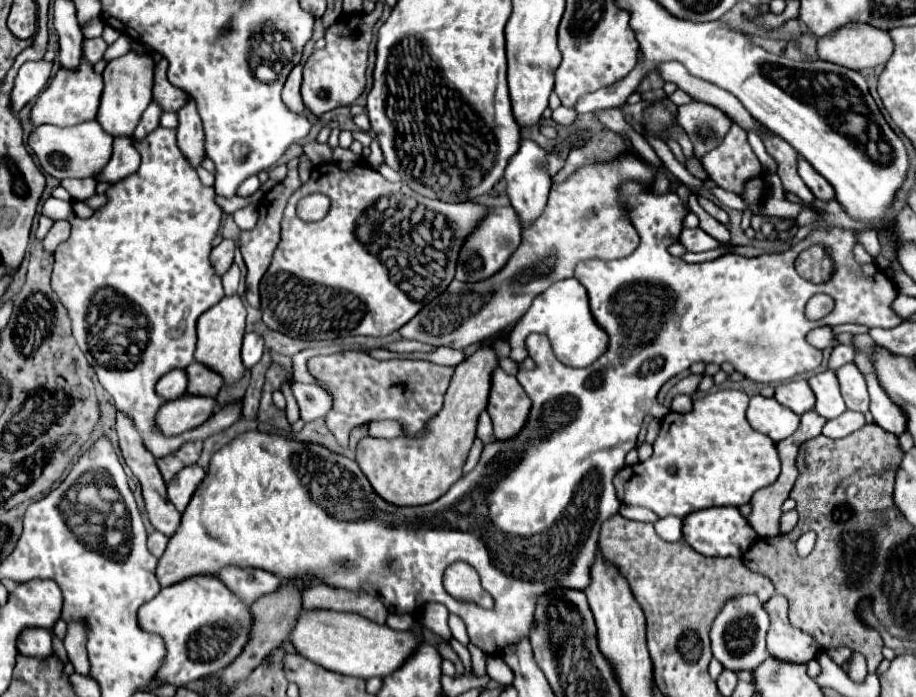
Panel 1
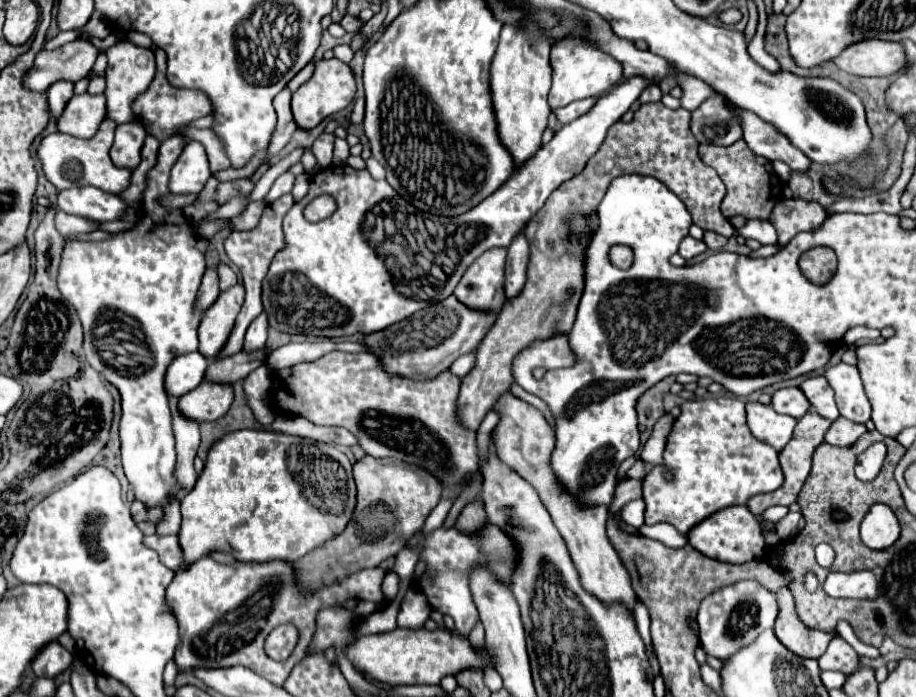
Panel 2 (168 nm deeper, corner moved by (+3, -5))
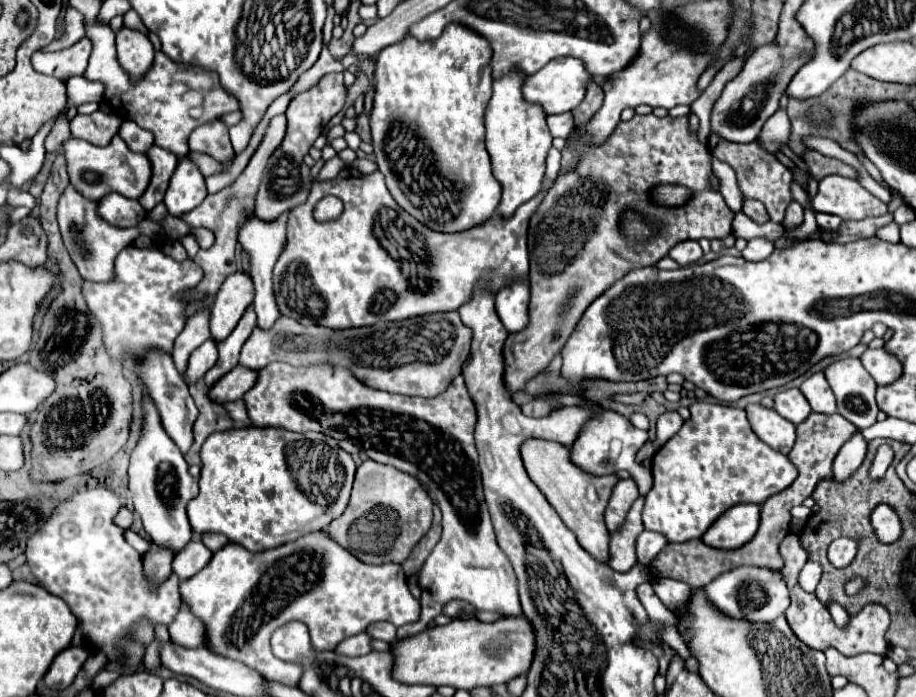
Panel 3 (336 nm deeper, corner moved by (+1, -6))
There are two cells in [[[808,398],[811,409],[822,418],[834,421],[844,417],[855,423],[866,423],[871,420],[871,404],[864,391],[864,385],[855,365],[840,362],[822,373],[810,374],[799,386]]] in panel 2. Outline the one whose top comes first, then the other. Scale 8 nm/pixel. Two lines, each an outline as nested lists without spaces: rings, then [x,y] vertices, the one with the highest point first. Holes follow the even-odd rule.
[[[840,362],[822,374],[835,392],[835,402],[841,417],[855,423],[866,423],[871,420],[871,404],[855,365]]]
[[[822,373],[810,374],[799,387],[808,398],[813,412],[831,421],[841,417],[835,402],[835,392]]]

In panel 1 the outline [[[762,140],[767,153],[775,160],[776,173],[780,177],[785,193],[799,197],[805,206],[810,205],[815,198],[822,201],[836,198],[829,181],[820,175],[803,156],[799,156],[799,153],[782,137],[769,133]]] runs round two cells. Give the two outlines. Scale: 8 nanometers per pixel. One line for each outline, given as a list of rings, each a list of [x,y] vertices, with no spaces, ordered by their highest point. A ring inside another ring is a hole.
[[[769,133],[762,140],[767,153],[775,160],[776,173],[783,184],[784,192],[799,197],[805,206],[810,205],[816,197],[799,177],[796,167],[799,153],[776,134]]]
[[[803,156],[798,157],[796,167],[799,177],[807,185],[814,197],[822,199],[822,201],[830,201],[830,199],[836,198],[834,189],[829,184],[829,181],[820,175]]]

